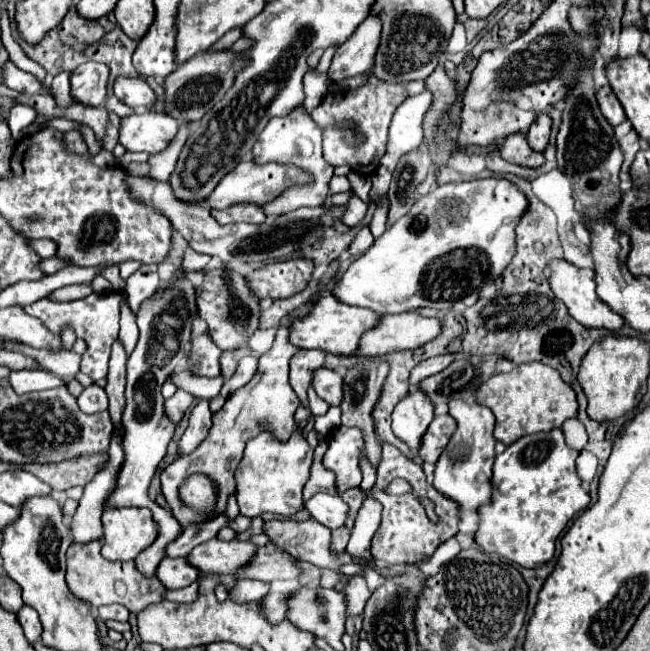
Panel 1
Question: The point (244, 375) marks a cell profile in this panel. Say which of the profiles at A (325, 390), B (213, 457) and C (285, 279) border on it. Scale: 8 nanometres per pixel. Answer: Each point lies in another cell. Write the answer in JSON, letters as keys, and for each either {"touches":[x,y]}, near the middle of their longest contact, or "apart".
{"A":"apart","B":{"touches":[249,381]},"C":"apart"}

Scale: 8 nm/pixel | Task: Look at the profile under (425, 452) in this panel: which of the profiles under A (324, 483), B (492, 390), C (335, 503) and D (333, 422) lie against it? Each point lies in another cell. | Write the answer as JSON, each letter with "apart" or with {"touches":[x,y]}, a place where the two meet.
{"A":"apart","B":"apart","C":"apart","D":"apart"}

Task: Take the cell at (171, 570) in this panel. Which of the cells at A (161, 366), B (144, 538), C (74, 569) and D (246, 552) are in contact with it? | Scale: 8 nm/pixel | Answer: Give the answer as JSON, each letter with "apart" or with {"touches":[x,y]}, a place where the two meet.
{"A":{"touches":[159,563]},"B":"apart","C":{"touches":[161,581]},"D":{"touches":[192,563]}}

